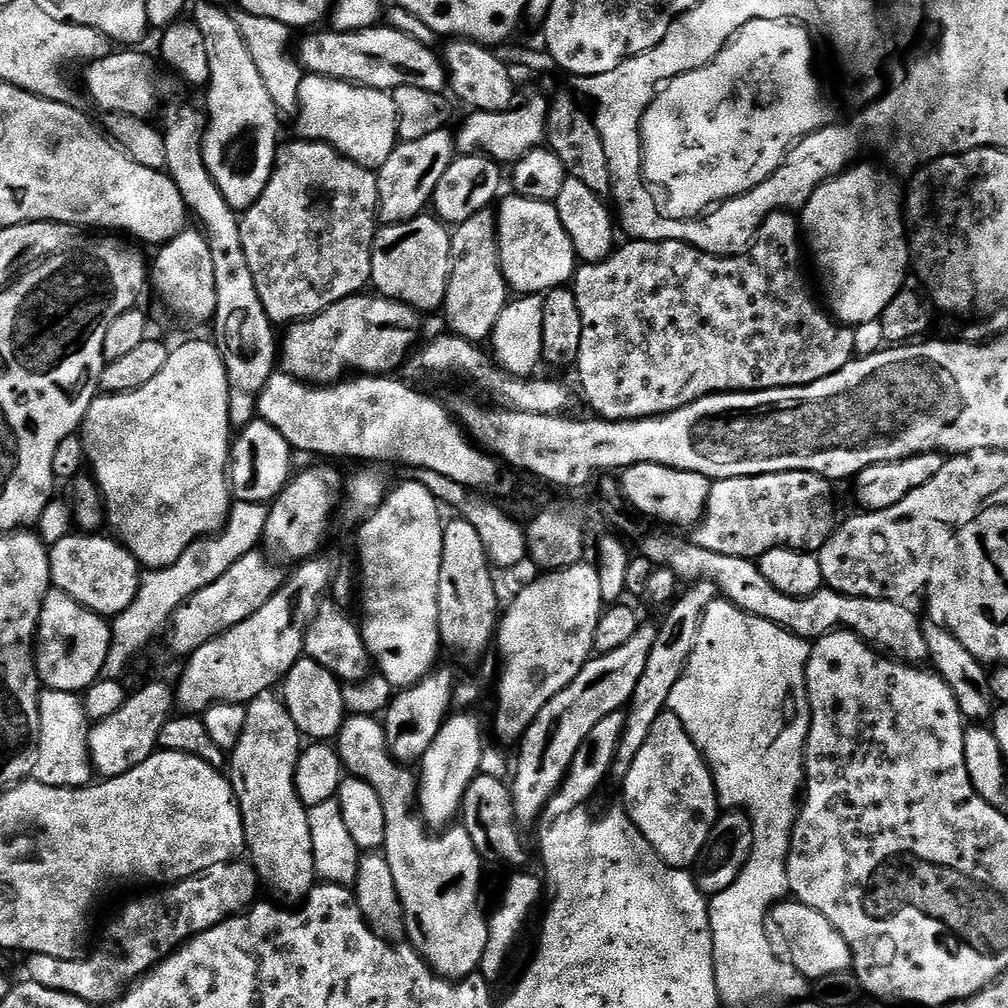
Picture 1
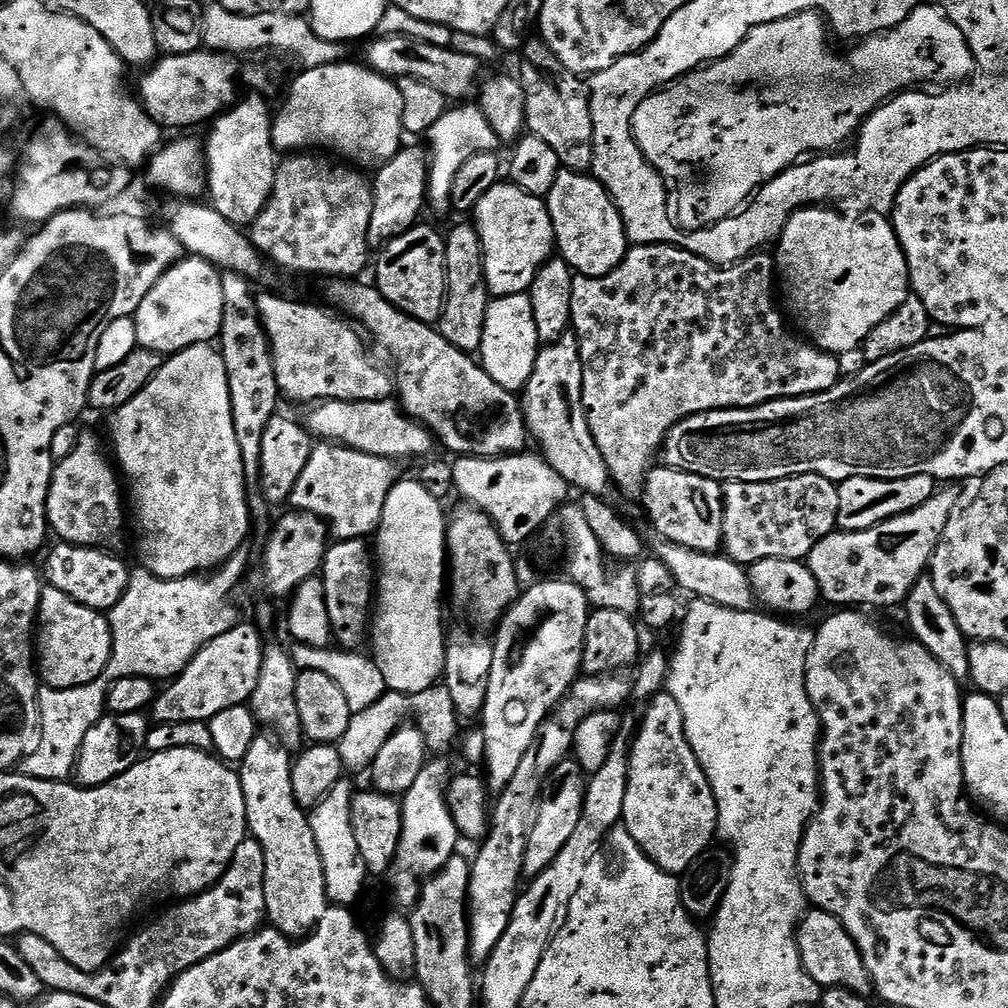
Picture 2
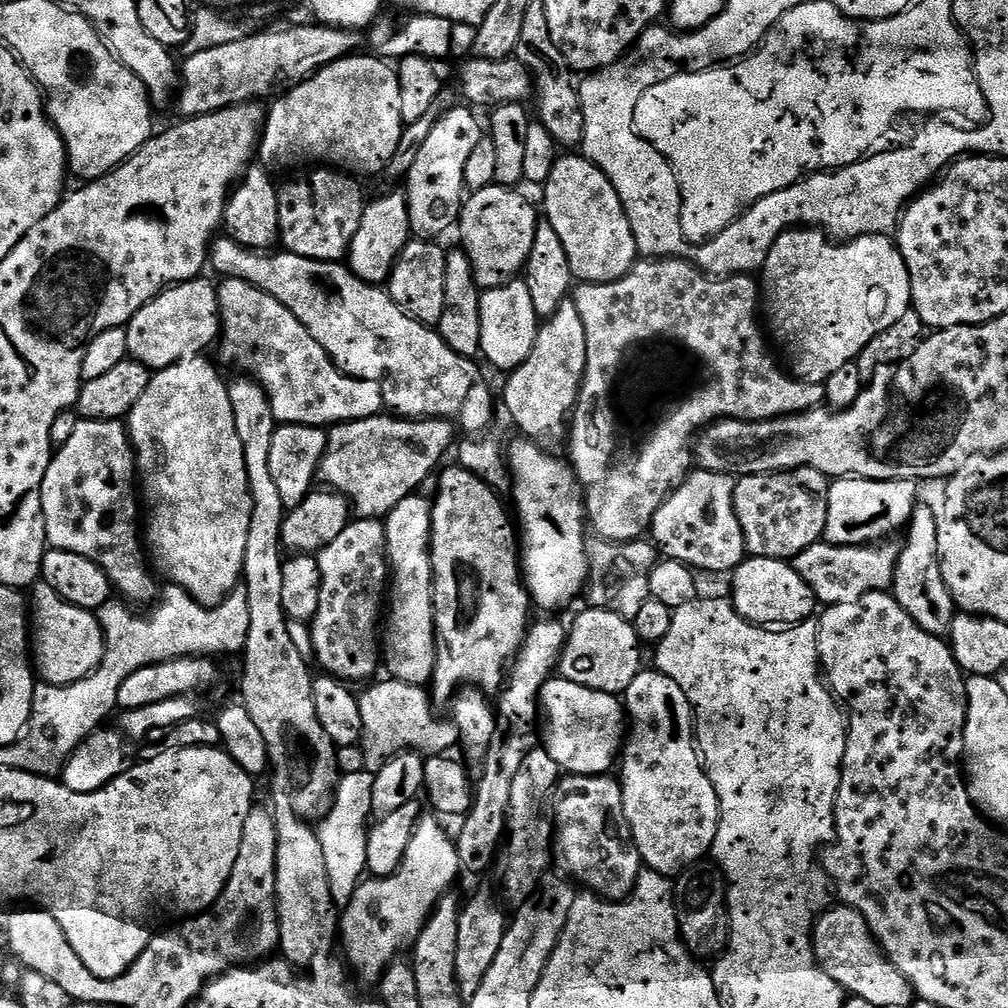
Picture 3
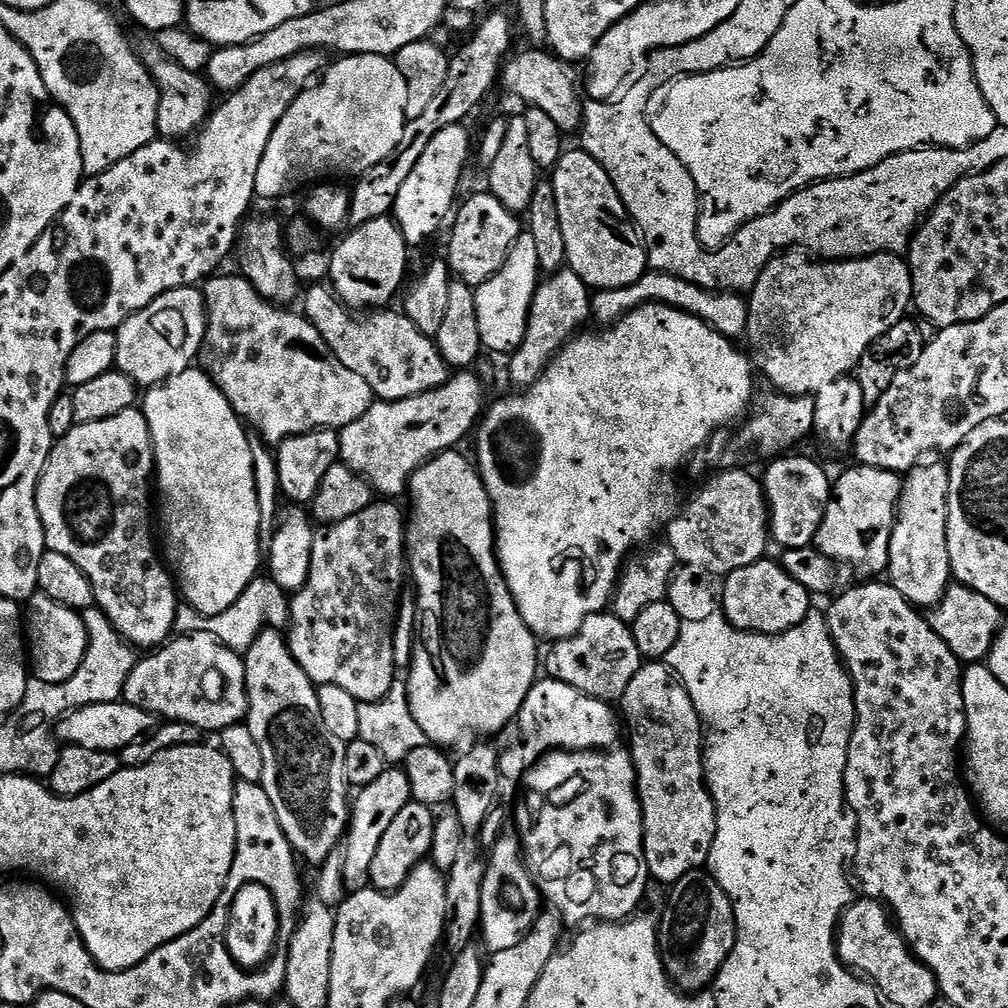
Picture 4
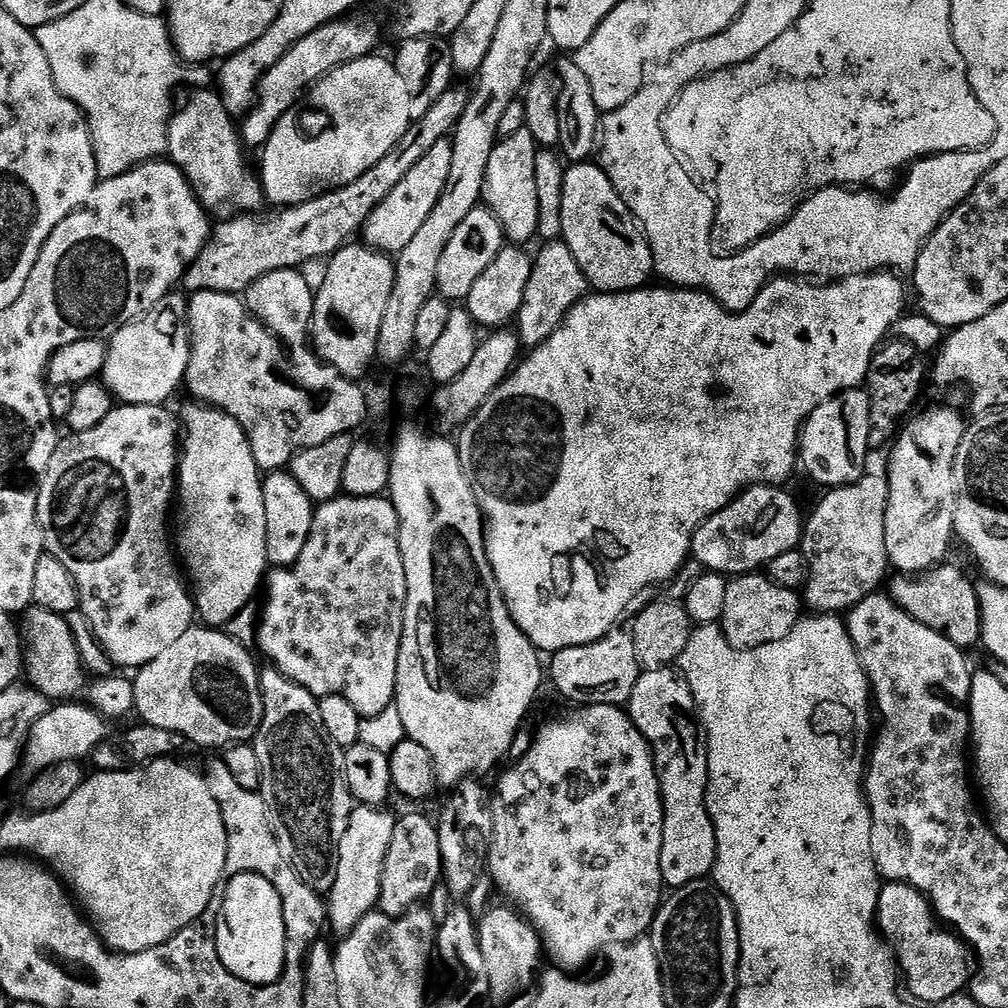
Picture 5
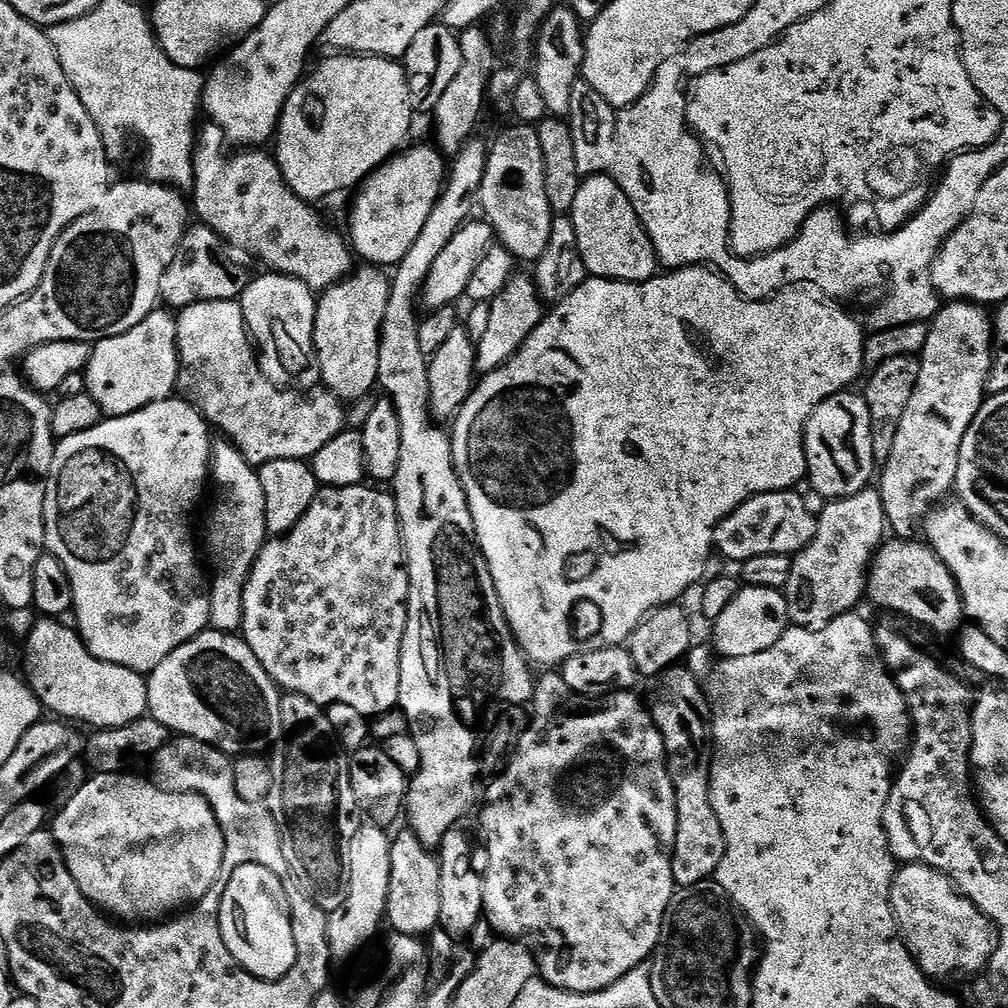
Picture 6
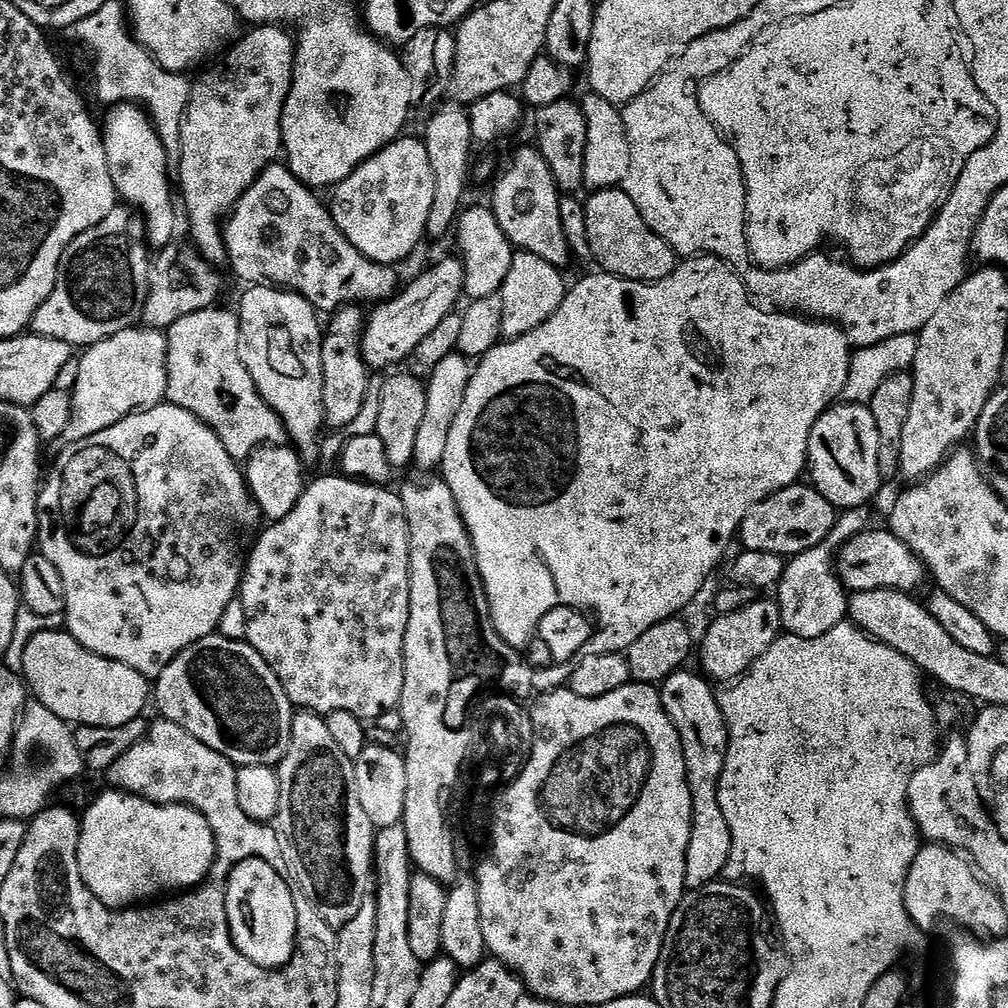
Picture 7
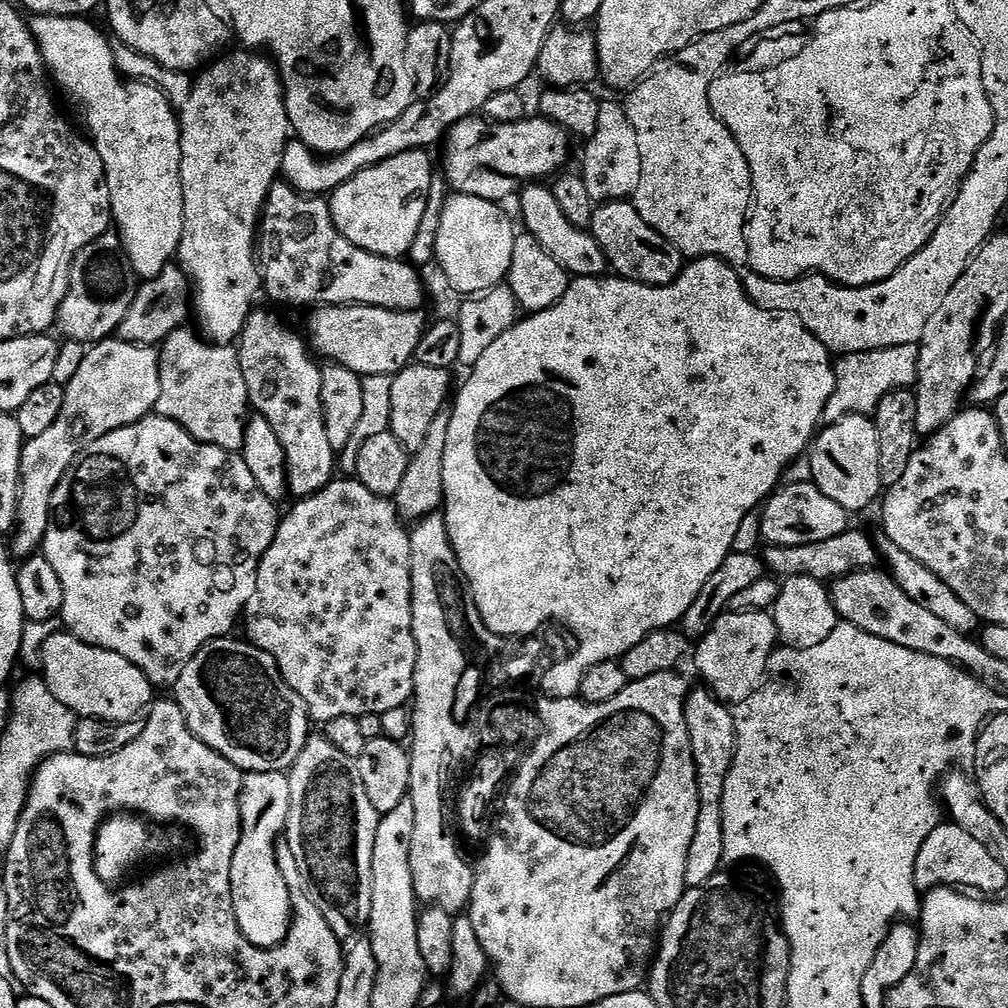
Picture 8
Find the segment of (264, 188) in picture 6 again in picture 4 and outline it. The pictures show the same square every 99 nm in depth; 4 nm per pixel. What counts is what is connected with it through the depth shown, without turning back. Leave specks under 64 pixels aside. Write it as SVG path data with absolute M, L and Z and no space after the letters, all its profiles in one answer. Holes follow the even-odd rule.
M144 39L148 40L138 44L138 55L140 61L147 66L148 73L152 75L152 81L156 83L156 89L160 95L158 122L156 123L157 133L163 139L173 142L179 141L181 139L179 136L190 135L189 137L191 137L193 134L199 133L214 111L214 103L212 104L214 92L209 81L201 73L191 72L184 65L169 59L155 39Z

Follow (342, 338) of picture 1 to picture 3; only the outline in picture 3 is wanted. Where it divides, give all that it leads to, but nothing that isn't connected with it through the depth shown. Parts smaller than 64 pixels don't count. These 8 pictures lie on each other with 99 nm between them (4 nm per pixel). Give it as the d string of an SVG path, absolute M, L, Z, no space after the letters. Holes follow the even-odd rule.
M221 279L218 284L220 298L220 348L221 365L229 364L237 368L237 373L251 374L256 383L261 384L268 395L270 410L277 425L305 424L311 428L335 426L350 420L365 420L371 416L381 415L385 411L384 395L373 380L354 380L346 378L344 371L332 363L332 359L318 346L310 336L310 330L270 294L258 290L249 280Z

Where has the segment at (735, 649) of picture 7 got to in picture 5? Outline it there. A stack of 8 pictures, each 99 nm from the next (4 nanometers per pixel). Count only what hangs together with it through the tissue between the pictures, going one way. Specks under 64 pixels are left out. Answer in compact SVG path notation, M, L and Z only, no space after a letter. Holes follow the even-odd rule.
M745 574L731 581L726 590L724 637L735 648L757 648L778 642L794 630L802 618L802 596L797 589L778 586L767 574Z

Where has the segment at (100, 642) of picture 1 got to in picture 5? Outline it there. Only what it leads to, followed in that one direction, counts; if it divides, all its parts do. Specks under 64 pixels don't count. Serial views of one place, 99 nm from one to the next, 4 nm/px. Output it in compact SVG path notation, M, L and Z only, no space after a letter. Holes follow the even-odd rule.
M35 606L22 616L22 643L24 646L24 667L27 683L47 696L52 702L68 702L84 688L86 669L80 658L81 645L77 633L70 630L65 617L45 608Z

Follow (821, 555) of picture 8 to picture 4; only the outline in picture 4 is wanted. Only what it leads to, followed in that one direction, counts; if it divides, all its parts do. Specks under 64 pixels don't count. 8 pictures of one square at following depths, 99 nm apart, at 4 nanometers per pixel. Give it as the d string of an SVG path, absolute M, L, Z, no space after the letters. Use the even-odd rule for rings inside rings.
M951 583L948 585L946 594L940 601L927 613L928 625L950 646L952 653L960 659L961 665L979 664L987 661L992 643L996 640L996 635L1002 627L1002 609L986 594L978 594L978 590L967 588L965 584Z

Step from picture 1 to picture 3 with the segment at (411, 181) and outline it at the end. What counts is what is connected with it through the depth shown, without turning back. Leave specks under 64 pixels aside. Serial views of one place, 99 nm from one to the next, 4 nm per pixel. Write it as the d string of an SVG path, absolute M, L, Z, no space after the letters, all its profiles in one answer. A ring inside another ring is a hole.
M403 191L388 192L385 196L378 197L373 204L372 201L365 203L362 222L358 222L358 234L354 234L346 263L355 276L362 278L362 282L377 286L387 285L398 254L402 254L411 236L407 195Z

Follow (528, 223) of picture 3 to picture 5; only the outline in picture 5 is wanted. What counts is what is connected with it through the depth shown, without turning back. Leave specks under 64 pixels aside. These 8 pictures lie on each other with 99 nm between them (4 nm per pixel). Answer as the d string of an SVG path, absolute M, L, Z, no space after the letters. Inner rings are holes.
M487 206L470 210L466 219L458 225L458 230L454 230L454 238L450 238L450 243L438 262L436 292L449 302L464 302L473 289L474 282L485 273L486 268L498 258L505 247L504 228L495 214Z

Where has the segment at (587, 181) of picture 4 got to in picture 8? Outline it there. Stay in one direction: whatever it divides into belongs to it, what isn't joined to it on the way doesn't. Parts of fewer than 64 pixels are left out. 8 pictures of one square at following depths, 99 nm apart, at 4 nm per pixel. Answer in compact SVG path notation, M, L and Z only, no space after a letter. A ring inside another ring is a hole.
M628 200L601 203L592 214L590 231L592 237L602 246L611 271L617 277L637 280L651 288L661 288L674 283L686 267L686 257L666 238L662 238L662 234L655 232Z

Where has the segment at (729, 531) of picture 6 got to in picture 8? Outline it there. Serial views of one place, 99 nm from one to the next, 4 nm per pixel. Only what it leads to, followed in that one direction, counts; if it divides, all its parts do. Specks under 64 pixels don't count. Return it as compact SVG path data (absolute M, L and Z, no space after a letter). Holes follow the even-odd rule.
M784 484L768 497L760 512L762 522L762 540L768 546L810 546L810 542L827 542L829 538L838 538L850 527L850 514L834 498L826 498L817 484Z

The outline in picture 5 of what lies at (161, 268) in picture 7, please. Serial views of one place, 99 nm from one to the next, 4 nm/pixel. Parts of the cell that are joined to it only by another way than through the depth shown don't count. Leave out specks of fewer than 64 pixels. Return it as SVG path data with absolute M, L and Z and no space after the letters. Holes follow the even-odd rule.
M459 86L447 88L442 94L442 98L438 98L438 102L434 102L434 106L430 106L430 110L426 110L426 114L422 114L422 118L413 120L412 125L406 130L406 134L398 142L398 146L394 146L394 150L390 150L390 154L386 154L386 158L382 158L382 162L370 166L370 170L366 170L366 174L362 174L362 178L350 182L350 186L336 188L333 192L323 192L310 202L272 210L269 216L240 214L232 218L236 220L228 220L225 224L217 223L210 242L200 251L198 258L185 272L182 281L183 287L188 287L189 293L230 292L244 294L247 293L251 284L258 282L258 278L262 278L274 270L286 270L287 268L300 270L305 267L303 264L307 260L322 259L321 261L323 261L325 258L331 258L338 249L344 247L355 237L352 236L355 232L357 235L363 229L370 214L374 214L374 210L378 210L378 206L382 206L382 202L386 202L386 198L390 198L394 186L398 186L398 182L402 182L402 178L406 178L406 174L410 174L410 170L414 170L414 166L418 166L418 162L422 162L422 158L426 158L426 154L430 154L430 149L438 142L451 137L456 130L456 123L462 118L462 110L466 110L469 95L467 87L465 89L459 88Z

